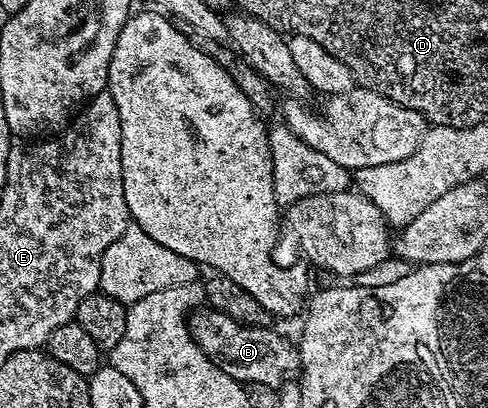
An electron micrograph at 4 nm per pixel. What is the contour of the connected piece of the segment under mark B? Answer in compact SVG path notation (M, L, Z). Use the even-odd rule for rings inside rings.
M203 306L200 312L189 316L191 337L197 342L198 351L202 352L220 373L231 376L238 383L246 386L261 382L261 386L278 389L288 383L291 376L300 371L299 349L283 336L274 332L274 327L254 328L251 324L242 324L225 314L215 311L210 306Z

